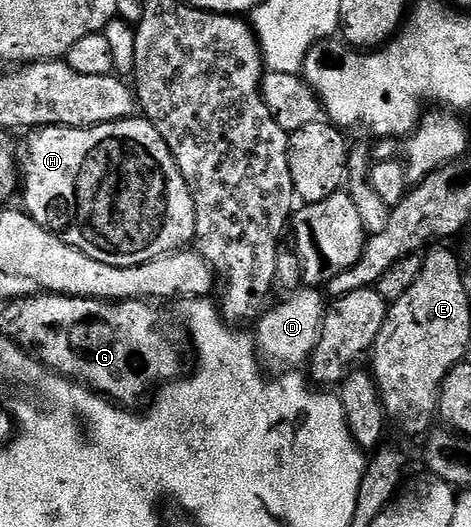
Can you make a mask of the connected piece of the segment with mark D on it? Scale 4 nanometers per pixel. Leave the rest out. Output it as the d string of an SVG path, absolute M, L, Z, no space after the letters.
M302 286L291 291L287 300L282 300L274 309L263 311L257 321L256 347L263 357L282 366L302 366L311 359L322 333L322 323L326 317L328 300L321 296L314 286Z

